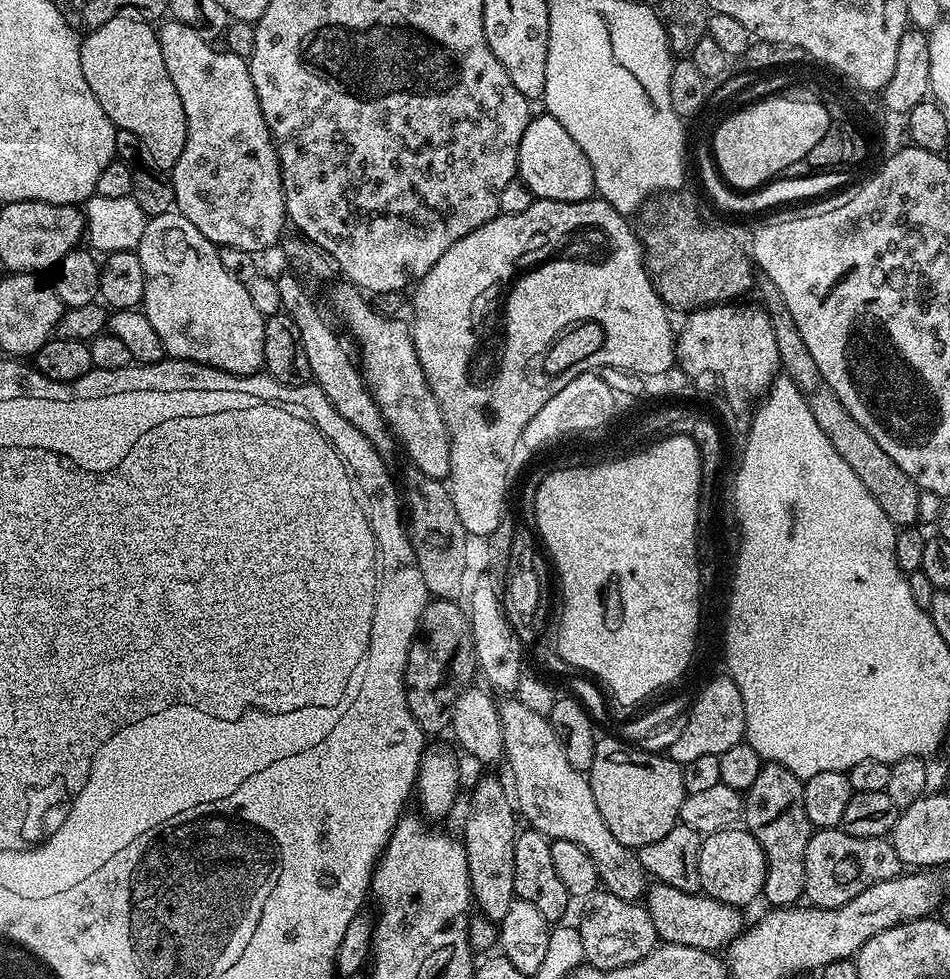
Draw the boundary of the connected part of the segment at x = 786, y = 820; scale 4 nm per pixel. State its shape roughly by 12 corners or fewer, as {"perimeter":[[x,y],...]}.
{"perimeter":[[761,763],[743,827],[766,858],[763,899],[804,896],[804,781]]}

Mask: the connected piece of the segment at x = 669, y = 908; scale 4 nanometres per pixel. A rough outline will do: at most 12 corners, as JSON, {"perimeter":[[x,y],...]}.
{"perimeter":[[649,883],[663,943],[727,949],[745,913],[700,892]]}

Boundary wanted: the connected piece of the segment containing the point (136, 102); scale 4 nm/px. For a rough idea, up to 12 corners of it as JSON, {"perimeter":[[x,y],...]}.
{"perimeter":[[110,18],[81,39],[82,74],[151,167],[186,146],[186,110],[157,29]]}

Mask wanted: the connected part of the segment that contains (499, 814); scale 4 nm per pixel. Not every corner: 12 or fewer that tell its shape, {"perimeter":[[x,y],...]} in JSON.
{"perimeter":[[484,776],[462,839],[482,916],[506,918],[518,899],[518,812]]}

